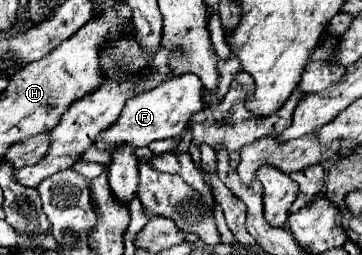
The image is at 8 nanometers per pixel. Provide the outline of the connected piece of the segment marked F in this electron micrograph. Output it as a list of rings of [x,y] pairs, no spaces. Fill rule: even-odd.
[[[181,75],[181,79],[171,77],[163,83],[159,83],[155,89],[143,91],[143,93],[127,99],[119,119],[111,127],[101,131],[93,139],[93,145],[101,151],[113,151],[121,145],[129,145],[133,149],[139,149],[139,147],[147,147],[149,143],[159,141],[159,139],[179,137],[185,131],[191,115],[197,113],[201,107],[203,107],[201,81],[195,75]]]

